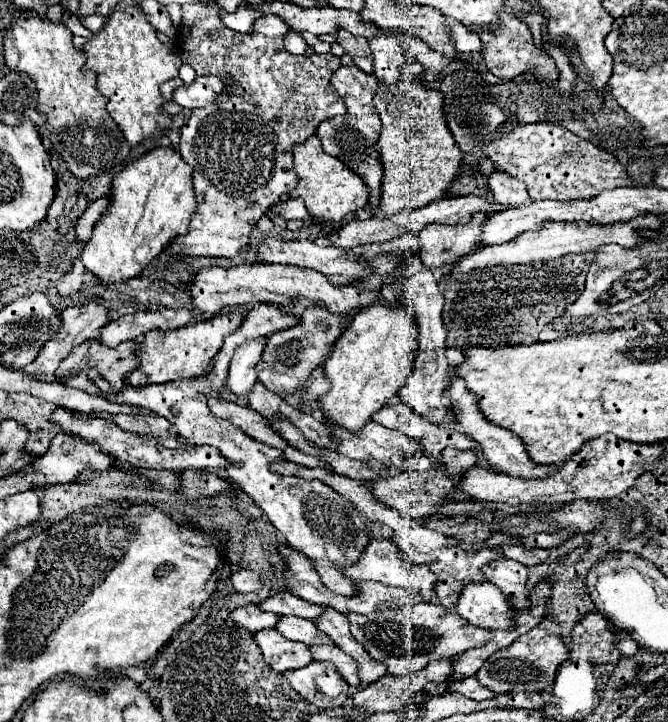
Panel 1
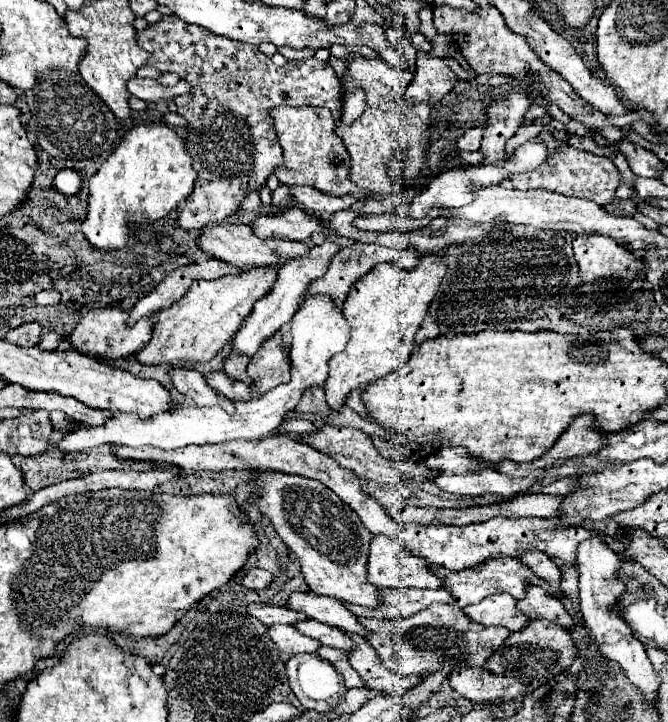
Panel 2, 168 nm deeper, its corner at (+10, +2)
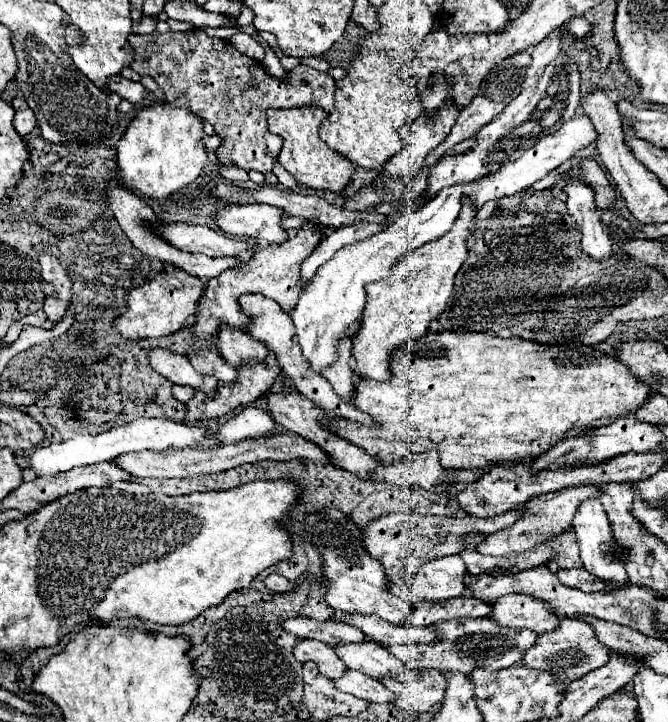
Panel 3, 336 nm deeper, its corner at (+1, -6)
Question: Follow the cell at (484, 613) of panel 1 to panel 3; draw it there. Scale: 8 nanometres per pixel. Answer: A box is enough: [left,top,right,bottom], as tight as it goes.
[491,594,559,634]

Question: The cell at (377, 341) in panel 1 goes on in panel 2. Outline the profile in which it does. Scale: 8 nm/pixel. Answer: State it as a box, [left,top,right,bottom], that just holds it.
[324,256,446,412]

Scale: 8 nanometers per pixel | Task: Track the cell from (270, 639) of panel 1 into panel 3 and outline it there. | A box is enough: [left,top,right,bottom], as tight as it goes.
[293,638,347,678]

